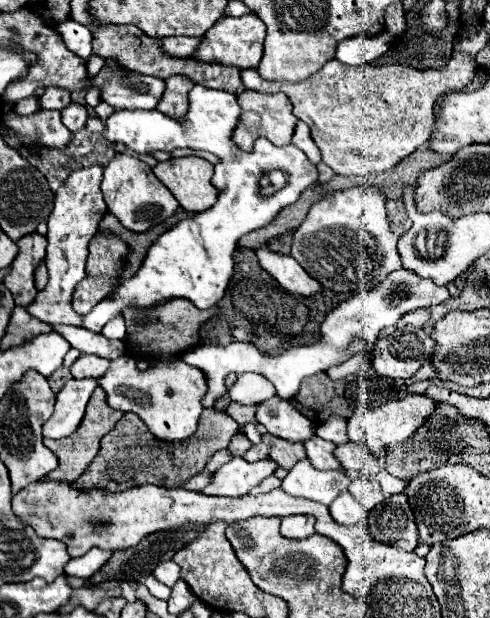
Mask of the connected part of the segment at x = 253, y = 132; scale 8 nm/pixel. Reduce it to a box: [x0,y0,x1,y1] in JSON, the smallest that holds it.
[234,90,298,150]

